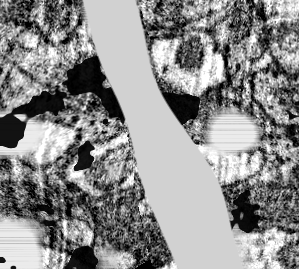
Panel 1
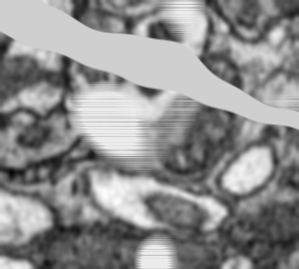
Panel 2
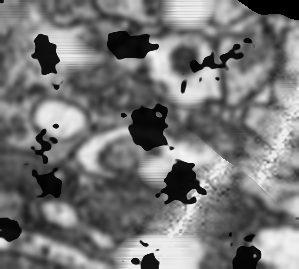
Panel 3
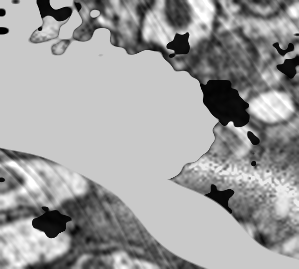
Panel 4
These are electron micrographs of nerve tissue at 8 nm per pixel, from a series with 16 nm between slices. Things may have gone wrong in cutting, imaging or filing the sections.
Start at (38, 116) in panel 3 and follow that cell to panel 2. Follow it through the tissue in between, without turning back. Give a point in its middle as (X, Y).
(249, 172)

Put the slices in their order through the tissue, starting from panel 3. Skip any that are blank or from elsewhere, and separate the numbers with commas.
3, 2, 4, 1

